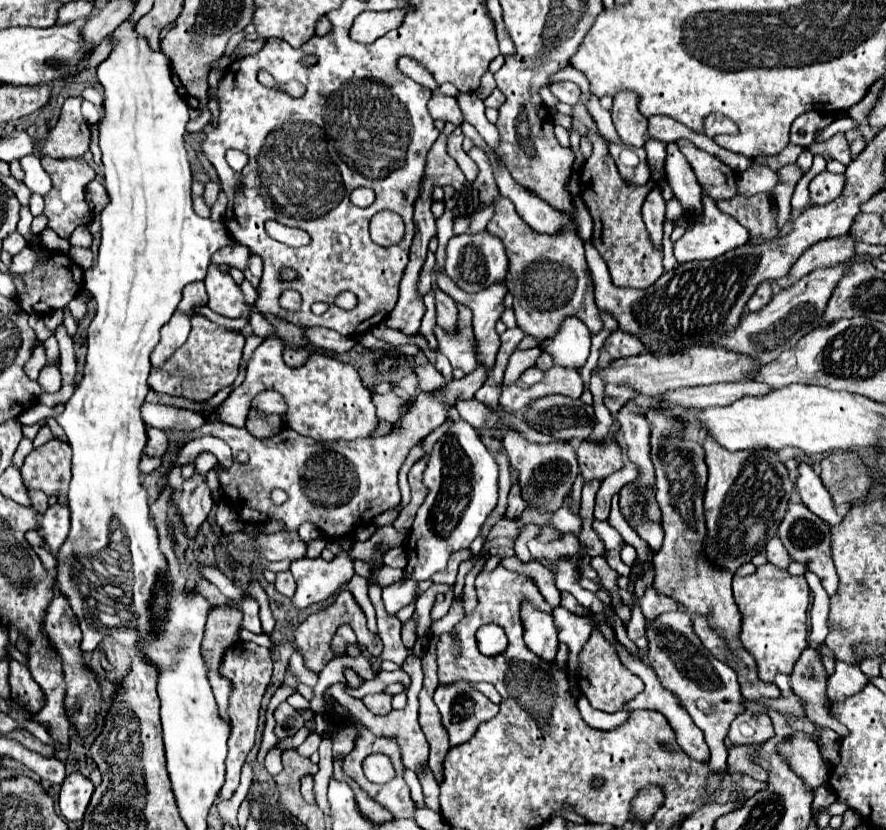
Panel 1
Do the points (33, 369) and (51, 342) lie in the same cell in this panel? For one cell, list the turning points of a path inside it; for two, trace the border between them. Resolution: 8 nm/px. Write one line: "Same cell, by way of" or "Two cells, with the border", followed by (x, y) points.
Two cells, with the border (43, 343), (45, 345), (45, 352), (47, 355), (48, 365)

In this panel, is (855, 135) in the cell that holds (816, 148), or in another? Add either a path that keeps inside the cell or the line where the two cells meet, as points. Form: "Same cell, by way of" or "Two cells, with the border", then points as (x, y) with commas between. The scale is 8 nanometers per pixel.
Two cells, with the border (845, 134), (848, 144), (850, 144), (852, 156), (854, 156)

